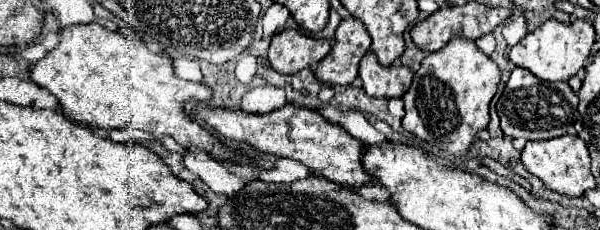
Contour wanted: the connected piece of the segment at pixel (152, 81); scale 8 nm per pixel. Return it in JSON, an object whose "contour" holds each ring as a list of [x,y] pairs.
{"contour":[[[97,22],[91,24],[73,24],[65,26],[59,32],[59,46],[49,50],[43,60],[31,64],[31,80],[37,86],[49,90],[57,100],[61,110],[75,122],[91,124],[97,128],[137,128],[153,134],[153,138],[161,138],[163,134],[173,136],[183,148],[195,146],[219,160],[233,160],[235,152],[227,150],[215,136],[211,136],[205,128],[201,128],[189,114],[183,110],[183,104],[189,100],[205,102],[211,98],[211,88],[197,82],[187,82],[175,76],[171,58],[151,52],[141,40],[133,40],[123,36],[121,32],[113,32]]]}

